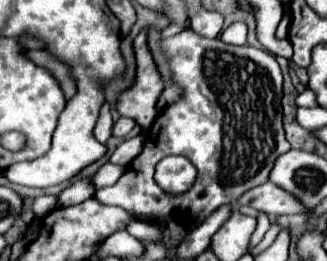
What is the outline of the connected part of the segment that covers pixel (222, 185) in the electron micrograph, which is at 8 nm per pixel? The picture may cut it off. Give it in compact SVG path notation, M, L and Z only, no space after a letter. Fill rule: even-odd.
M185 28L183 32L169 38L161 38L161 50L167 56L171 68L171 80L175 86L181 88L181 94L173 104L169 104L159 112L157 120L151 124L151 128L145 134L145 144L141 154L129 164L125 174L119 178L119 182L109 188L97 190L95 198L105 206L121 206L133 214L147 214L147 216L151 214L161 218L169 216L175 208L179 208L187 210L197 222L201 222L221 204L235 204L249 188L265 184L269 180L269 172L275 160L291 148L291 144L285 138L281 122L283 74L273 54L253 46L223 44L219 38L205 38L191 28ZM171 154L187 156L199 172L197 184L189 192L185 192L185 196L179 198L161 192L161 188L153 180L157 162L161 162L165 156ZM195 196L203 198L203 210L193 210Z

